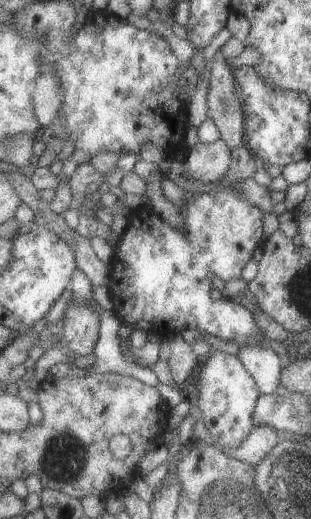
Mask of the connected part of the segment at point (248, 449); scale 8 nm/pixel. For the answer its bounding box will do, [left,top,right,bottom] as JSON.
[215,425,278,468]

